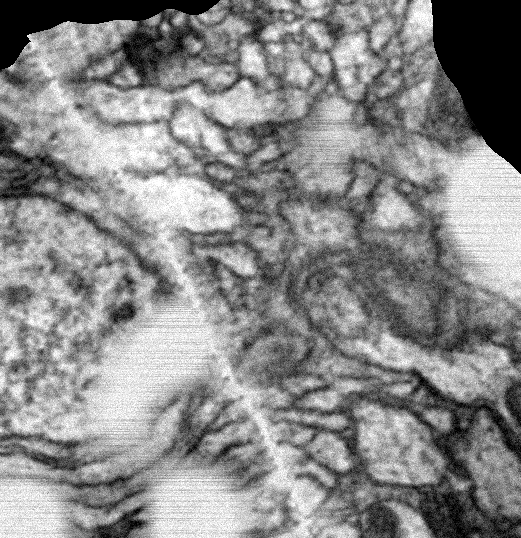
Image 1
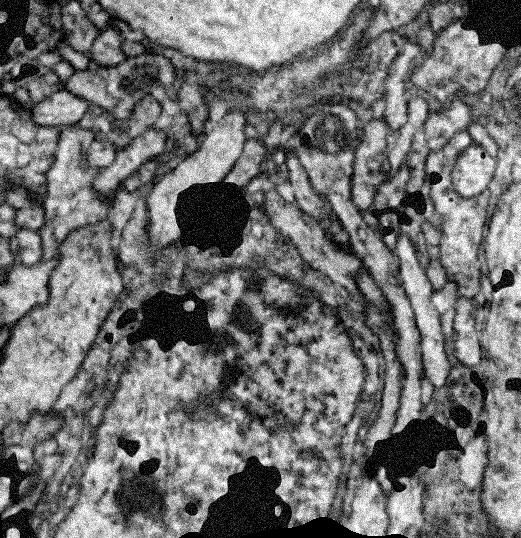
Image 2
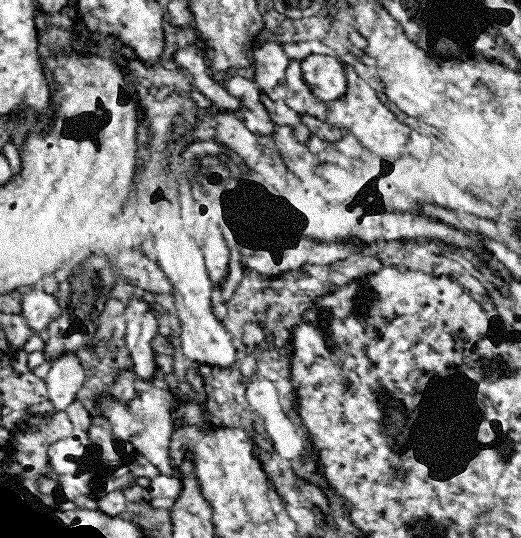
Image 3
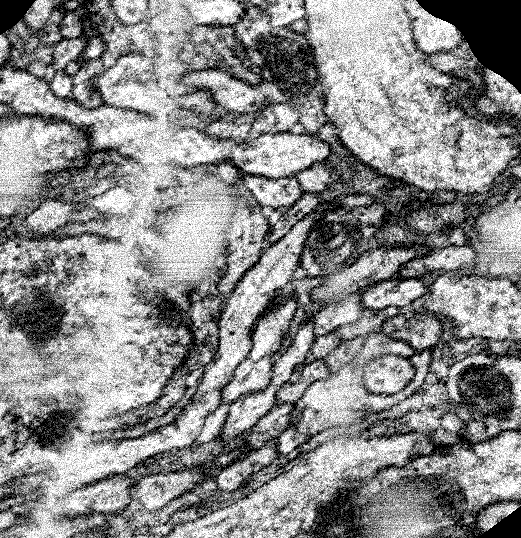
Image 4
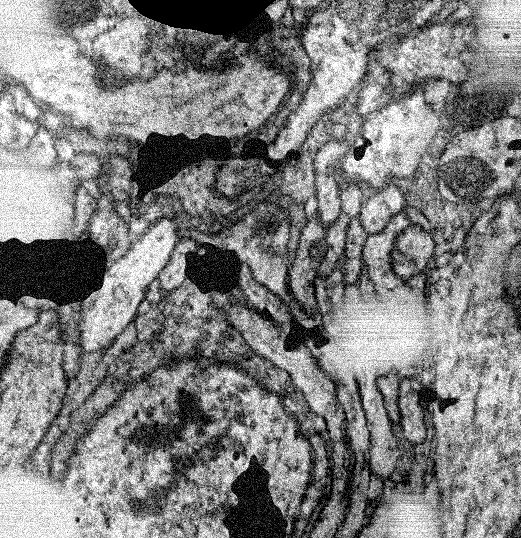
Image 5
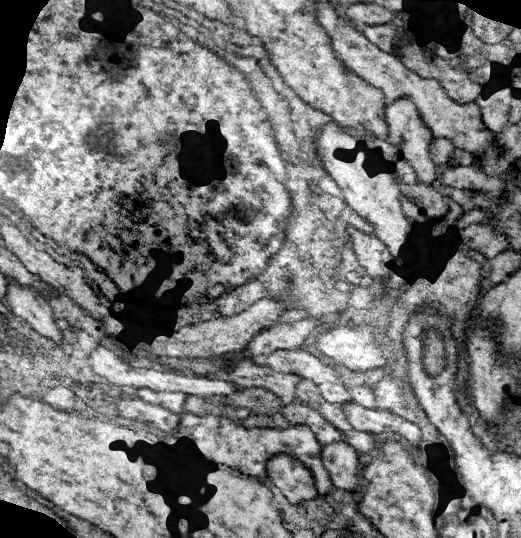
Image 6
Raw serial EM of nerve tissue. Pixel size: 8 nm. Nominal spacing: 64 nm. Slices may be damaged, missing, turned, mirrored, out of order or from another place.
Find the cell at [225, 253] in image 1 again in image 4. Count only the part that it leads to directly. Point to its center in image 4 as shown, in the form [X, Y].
[279, 194]

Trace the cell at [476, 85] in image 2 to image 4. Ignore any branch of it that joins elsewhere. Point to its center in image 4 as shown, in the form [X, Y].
[492, 308]

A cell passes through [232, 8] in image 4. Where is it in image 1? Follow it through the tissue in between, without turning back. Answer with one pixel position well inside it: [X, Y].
[251, 63]

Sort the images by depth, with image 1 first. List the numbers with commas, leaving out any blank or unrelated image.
1, 6, 5, 2, 3, 4

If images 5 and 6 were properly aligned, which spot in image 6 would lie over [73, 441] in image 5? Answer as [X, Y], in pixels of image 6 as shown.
[257, 93]

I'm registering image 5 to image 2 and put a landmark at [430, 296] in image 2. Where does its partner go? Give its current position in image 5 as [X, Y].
[374, 378]

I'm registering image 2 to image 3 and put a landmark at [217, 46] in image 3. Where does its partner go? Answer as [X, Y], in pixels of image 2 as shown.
[438, 63]

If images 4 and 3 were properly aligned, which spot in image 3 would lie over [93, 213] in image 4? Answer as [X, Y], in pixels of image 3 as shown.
[277, 411]

